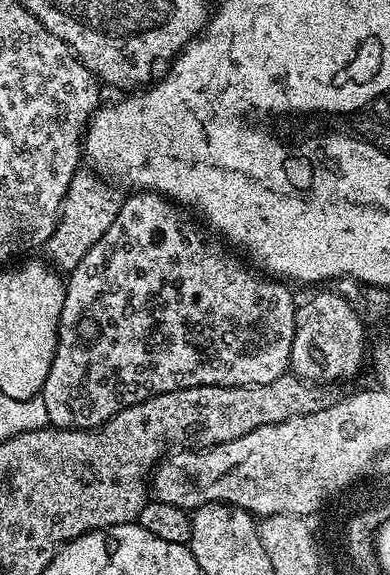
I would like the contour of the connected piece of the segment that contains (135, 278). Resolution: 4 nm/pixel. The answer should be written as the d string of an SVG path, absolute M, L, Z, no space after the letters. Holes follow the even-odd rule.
M138 191L127 195L130 196L127 199L125 196L121 200L116 213L116 221L112 221L112 225L108 225L104 237L100 237L100 241L96 241L96 245L92 245L92 249L88 249L88 253L84 253L84 259L80 261L80 265L76 265L76 269L69 272L68 278L65 280L66 296L64 297L64 309L60 309L58 344L40 396L44 408L47 409L49 422L64 431L93 431L101 423L106 423L113 415L123 411L125 407L131 407L160 393L179 391L189 387L268 385L268 381L276 381L276 377L290 371L292 337L296 333L296 317L294 316L296 302L294 303L293 293L286 288L289 286L277 278L259 273L253 266L245 267L236 256L229 255L225 251L227 248L221 242L213 243L210 239L201 239L198 235L190 235L189 225L182 220L181 213L183 214L183 212L171 200L152 191ZM122 323L180 323L182 329L184 329L184 323L188 323L190 329L194 331L194 335L190 337L190 343L176 345L176 347L158 347L152 353L148 365L144 365L142 353L140 353L140 357L136 357L136 353L132 353L134 359L130 357L130 363L122 363L122 361L128 361L128 353L124 353L124 357L122 357Z

